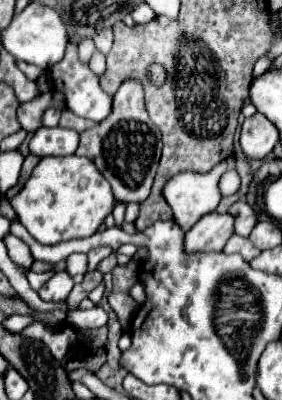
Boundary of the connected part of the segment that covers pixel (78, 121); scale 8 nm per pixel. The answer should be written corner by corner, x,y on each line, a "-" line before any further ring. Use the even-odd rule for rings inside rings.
68,109
63,110
59,121
59,126
74,129
79,133
86,130
87,128
91,128
87,127
87,120
76,117
76,115
74,115

